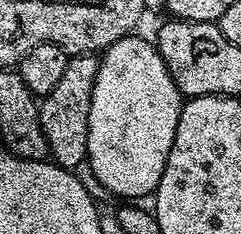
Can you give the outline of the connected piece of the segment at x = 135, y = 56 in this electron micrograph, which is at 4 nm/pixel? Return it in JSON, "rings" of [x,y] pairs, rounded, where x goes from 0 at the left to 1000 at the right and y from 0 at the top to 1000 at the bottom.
{"rings":[[[577,154],[506,158],[423,214],[369,457],[357,701],[378,705],[382,748],[494,842],[639,829],[768,444],[656,205]]]}

